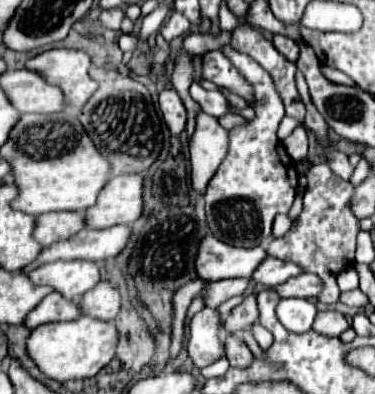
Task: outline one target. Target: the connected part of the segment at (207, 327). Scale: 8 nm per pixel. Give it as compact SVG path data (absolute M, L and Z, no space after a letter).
M204 308L194 314L190 322L188 354L196 368L204 368L220 358L226 358L224 340L220 338L220 326L222 316L218 308Z

